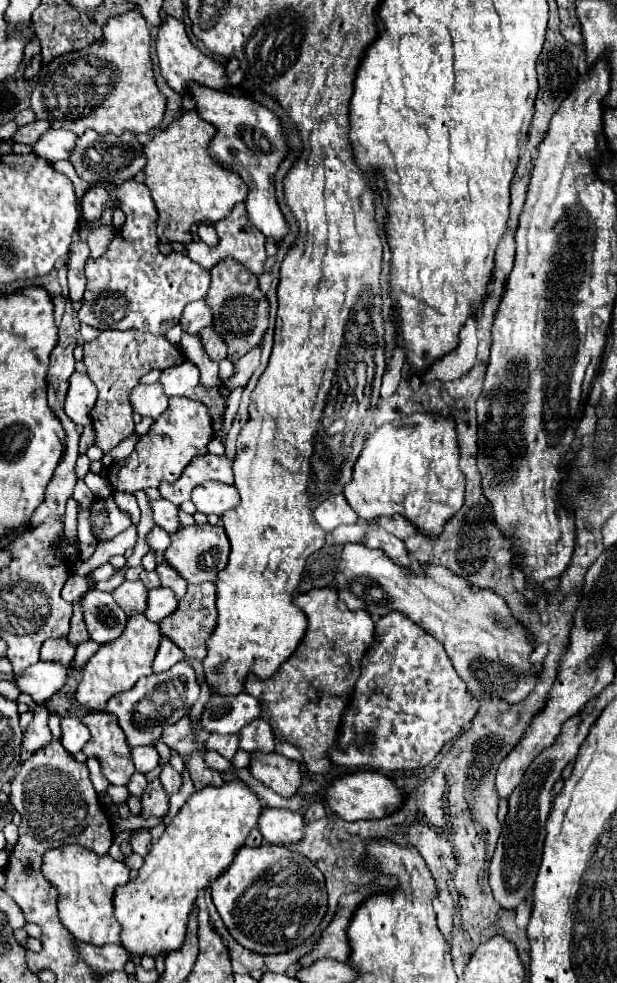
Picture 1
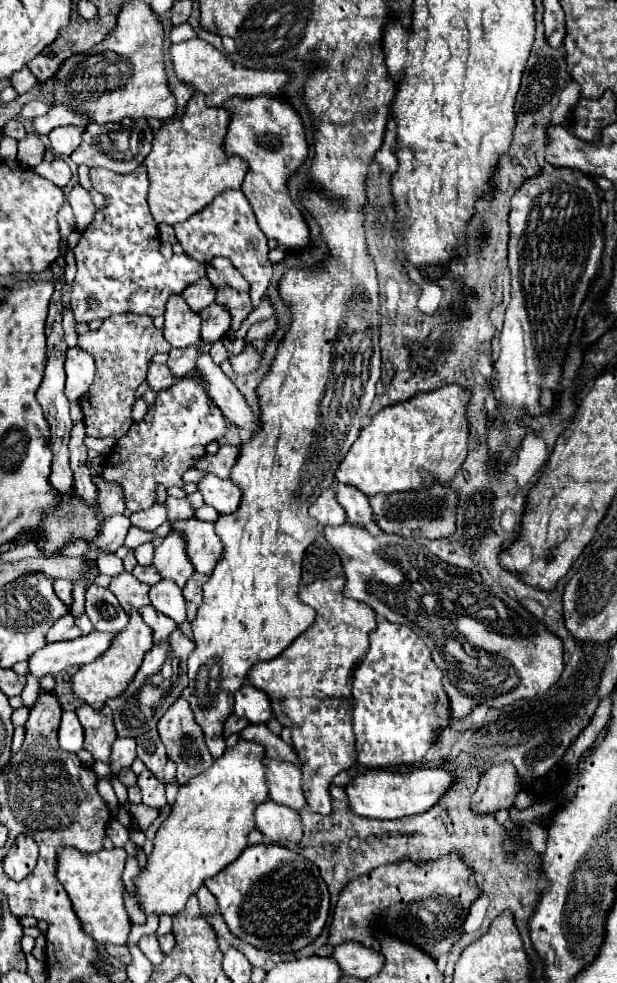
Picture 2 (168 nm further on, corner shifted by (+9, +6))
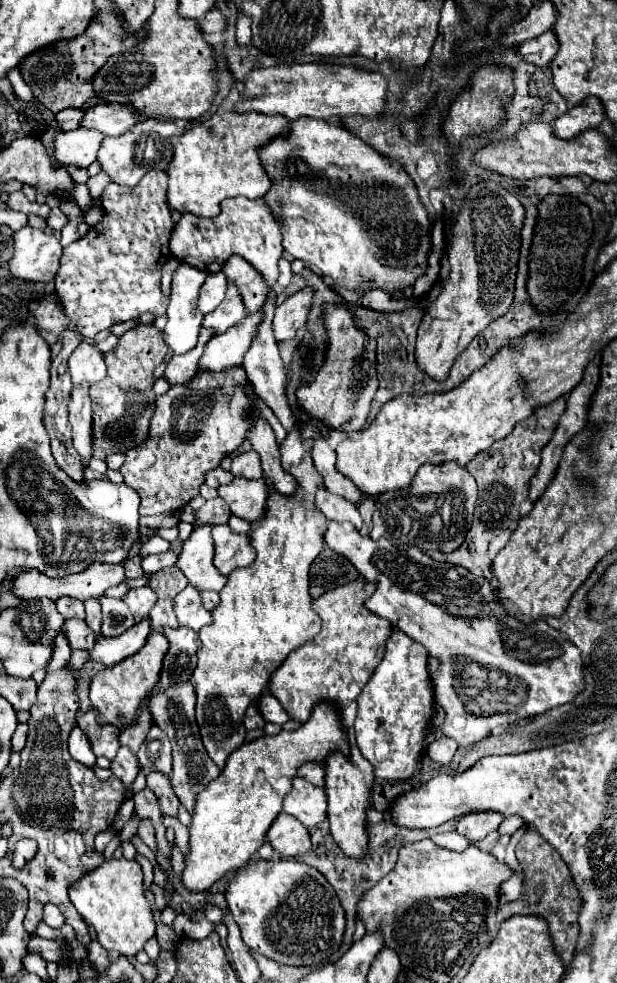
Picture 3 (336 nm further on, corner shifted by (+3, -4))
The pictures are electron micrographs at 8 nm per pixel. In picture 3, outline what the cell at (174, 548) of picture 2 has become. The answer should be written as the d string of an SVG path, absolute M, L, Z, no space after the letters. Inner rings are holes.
M199 526L193 530L189 540L183 544L177 566L189 578L189 584L197 586L199 590L221 592L221 588L227 584L227 577L219 574L219 570L213 566L215 546L211 542L211 528L213 526Z

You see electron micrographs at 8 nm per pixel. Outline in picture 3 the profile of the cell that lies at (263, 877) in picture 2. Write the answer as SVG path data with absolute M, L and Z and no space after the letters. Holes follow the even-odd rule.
M253 860L225 888L243 942L279 964L317 966L335 954L345 934L345 910L325 876L297 860Z

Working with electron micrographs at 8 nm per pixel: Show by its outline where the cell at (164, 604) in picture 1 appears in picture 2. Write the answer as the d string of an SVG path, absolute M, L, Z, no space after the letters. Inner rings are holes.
M161 580L157 584L153 584L149 588L149 598L151 598L151 606L173 618L177 624L183 624L187 614L185 614L185 600L181 594L181 588L173 582L173 580Z

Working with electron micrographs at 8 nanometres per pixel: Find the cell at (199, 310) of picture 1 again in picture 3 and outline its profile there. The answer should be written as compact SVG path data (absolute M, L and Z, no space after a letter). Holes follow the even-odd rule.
M223 272L207 274L207 280L201 286L199 304L197 304L201 314L209 314L211 310L215 310L219 306L219 302L223 300L225 290L227 290L227 278Z

